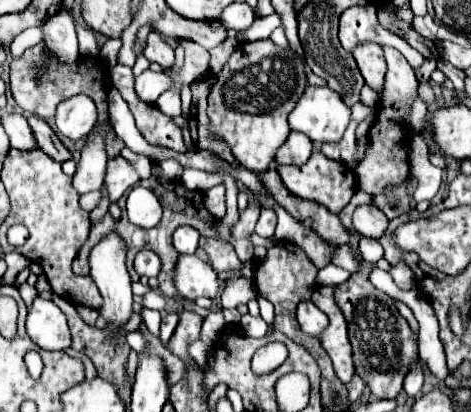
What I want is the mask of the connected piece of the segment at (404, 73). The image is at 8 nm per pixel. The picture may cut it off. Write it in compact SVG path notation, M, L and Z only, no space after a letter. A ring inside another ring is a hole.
M384 45L382 49L384 49L384 59L388 63L384 97L380 101L382 109L378 109L378 117L370 129L370 149L368 149L366 157L360 161L360 165L356 167L358 187L370 195L380 193L386 185L398 185L408 177L408 159L406 159L406 153L398 147L398 141L408 137L404 117L406 117L408 105L416 97L416 89L418 89L414 69L402 57L402 53L398 53L394 47L388 47L388 45Z

